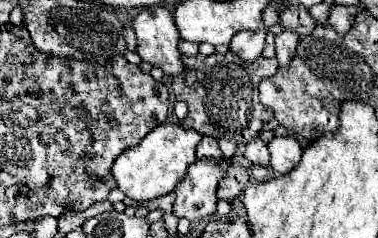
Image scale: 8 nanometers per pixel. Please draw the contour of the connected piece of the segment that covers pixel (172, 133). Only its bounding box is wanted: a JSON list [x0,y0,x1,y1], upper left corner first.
[112,123,202,201]

